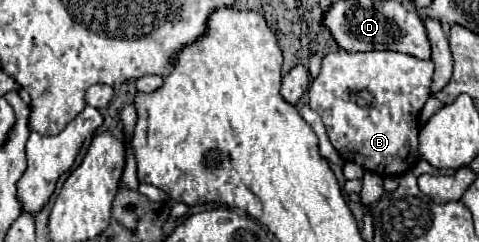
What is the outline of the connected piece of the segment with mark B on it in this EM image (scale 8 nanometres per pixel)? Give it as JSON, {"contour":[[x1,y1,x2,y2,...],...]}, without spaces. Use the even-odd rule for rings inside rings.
{"contour":[[337,50,323,58,321,74,309,86,307,104,321,116,333,148,345,162,355,162,379,176,397,176,419,160,419,112,431,96,431,76,431,60,389,50]]}

